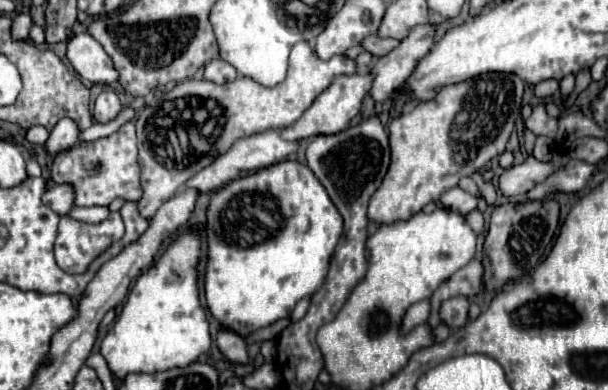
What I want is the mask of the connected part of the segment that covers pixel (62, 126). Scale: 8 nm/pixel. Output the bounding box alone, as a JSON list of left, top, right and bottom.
[45,118,81,152]

